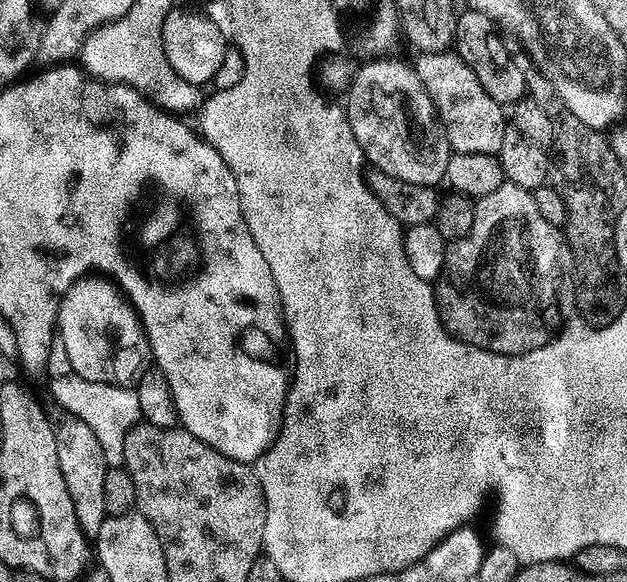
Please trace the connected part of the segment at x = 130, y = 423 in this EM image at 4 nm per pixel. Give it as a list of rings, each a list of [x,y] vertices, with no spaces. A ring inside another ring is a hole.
[[[74,374],[66,375],[59,376],[52,382],[52,398],[67,411],[64,413],[68,417],[74,418],[90,433],[94,443],[105,454],[108,465],[122,465],[125,438],[129,430],[141,420],[137,394],[130,388],[118,388],[105,382],[89,382],[89,378],[81,378]]]

